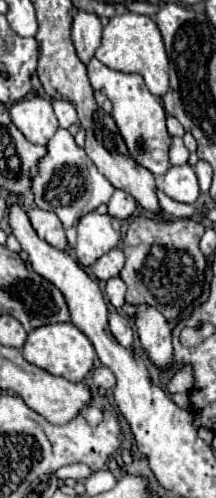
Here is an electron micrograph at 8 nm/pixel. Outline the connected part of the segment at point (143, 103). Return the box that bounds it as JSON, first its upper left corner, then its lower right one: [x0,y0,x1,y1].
[88,58,172,176]

